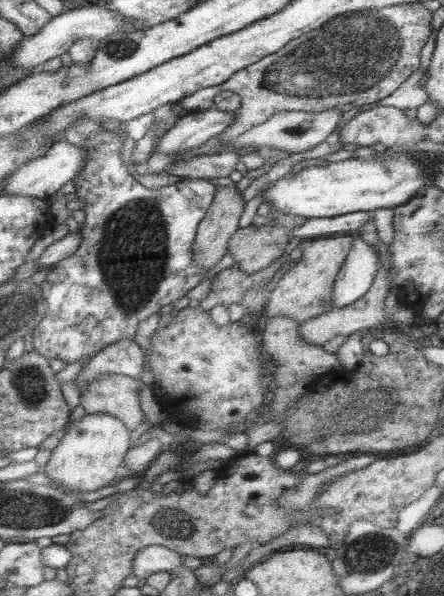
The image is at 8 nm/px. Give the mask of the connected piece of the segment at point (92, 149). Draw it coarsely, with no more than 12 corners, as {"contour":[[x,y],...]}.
{"contour":[[81,116],[84,221],[39,285],[33,350],[69,364],[206,280],[219,186],[149,190]]}

